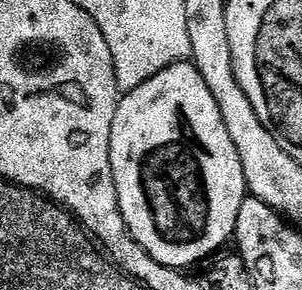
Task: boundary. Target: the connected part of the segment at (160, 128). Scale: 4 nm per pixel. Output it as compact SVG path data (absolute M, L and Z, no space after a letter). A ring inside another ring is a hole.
M177 61L118 100L115 123L111 123L109 158L117 207L125 226L135 243L155 263L185 271L188 265L204 257L212 258L220 245L228 241L230 244L237 232L239 207L243 207L247 196L243 163L239 151L235 151L235 143L231 143L231 135L227 135L227 123L219 115L219 103L215 103L215 95L211 95L196 65Z

